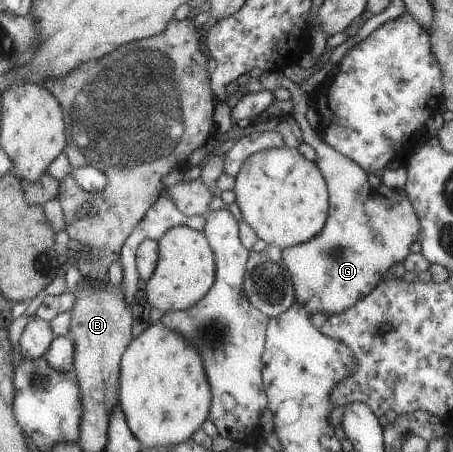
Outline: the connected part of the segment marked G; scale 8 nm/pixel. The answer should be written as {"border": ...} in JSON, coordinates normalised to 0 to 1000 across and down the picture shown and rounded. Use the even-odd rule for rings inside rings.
{"border":[[[627,168],[618,192],[642,206],[638,252],[667,292],[667,314],[695,334],[693,361],[717,396],[726,445],[722,487],[704,520],[664,542],[627,549],[620,577],[640,606],[651,666],[689,697],[709,688],[733,697],[812,653],[859,591],[890,580],[907,538],[923,535],[923,487],[907,449],[881,420],[843,407],[819,414],[797,369],[700,303],[673,263],[682,208]]]}

